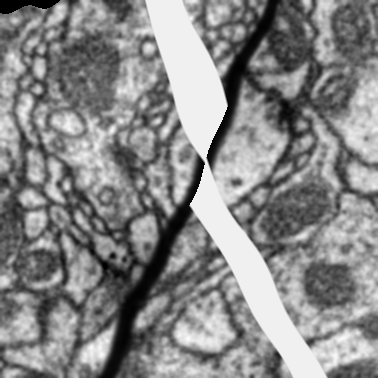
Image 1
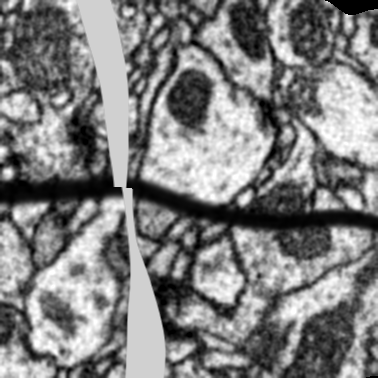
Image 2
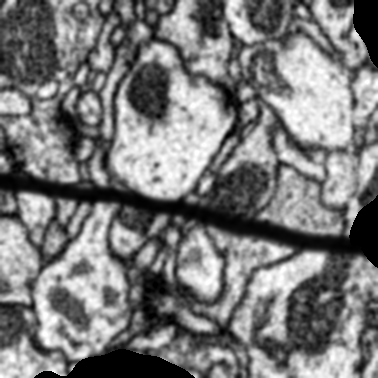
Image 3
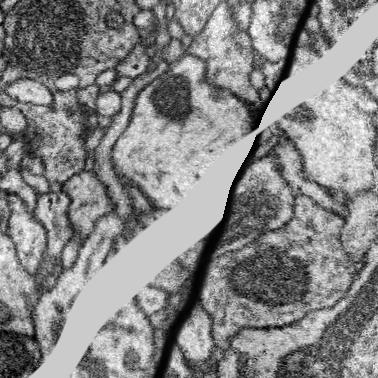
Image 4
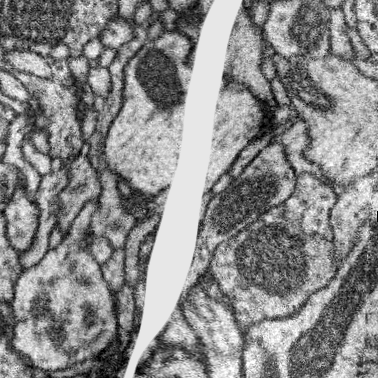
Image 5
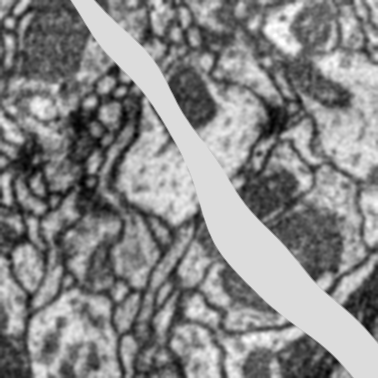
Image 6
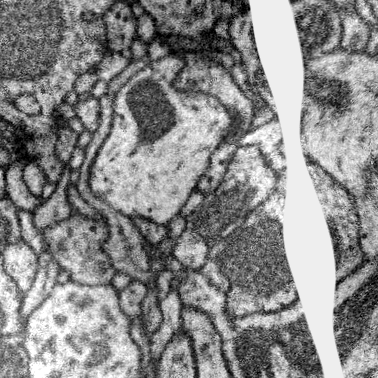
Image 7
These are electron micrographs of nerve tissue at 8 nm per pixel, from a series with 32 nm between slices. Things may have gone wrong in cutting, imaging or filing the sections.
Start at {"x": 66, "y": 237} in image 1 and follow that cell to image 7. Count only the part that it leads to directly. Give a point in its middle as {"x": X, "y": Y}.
{"x": 20, "y": 262}

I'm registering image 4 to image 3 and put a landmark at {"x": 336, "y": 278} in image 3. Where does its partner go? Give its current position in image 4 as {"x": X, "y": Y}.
{"x": 334, "y": 354}

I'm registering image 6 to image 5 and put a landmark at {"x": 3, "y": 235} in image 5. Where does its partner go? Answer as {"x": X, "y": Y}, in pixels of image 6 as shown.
{"x": 14, "y": 278}

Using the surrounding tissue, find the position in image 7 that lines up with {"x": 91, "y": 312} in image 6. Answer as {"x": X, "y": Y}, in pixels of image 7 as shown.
{"x": 94, "y": 301}

